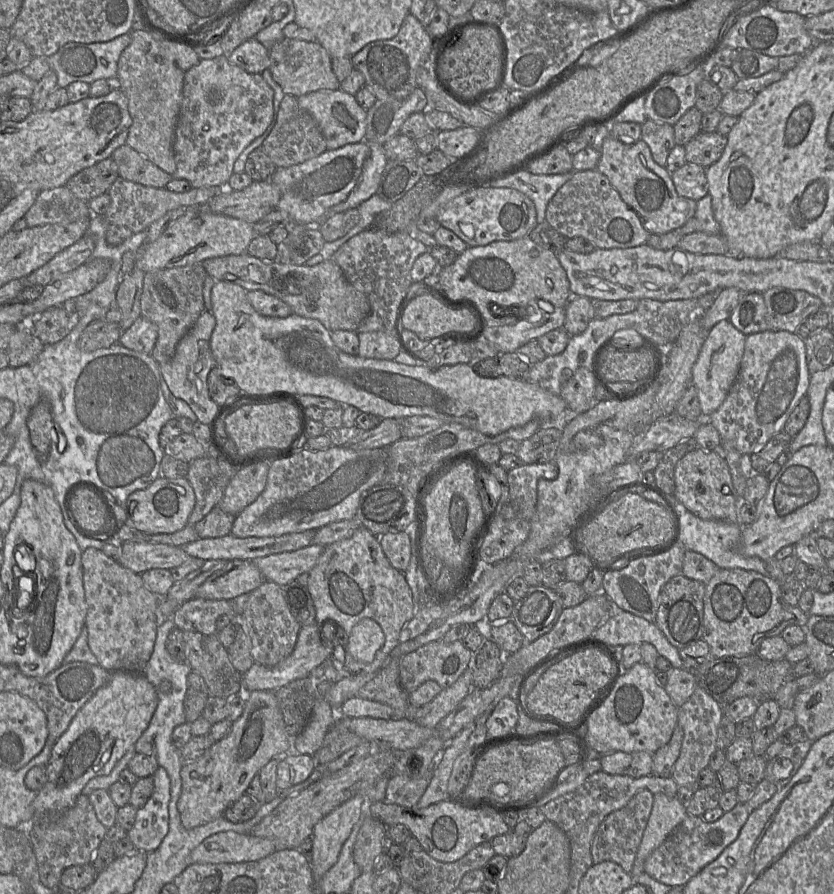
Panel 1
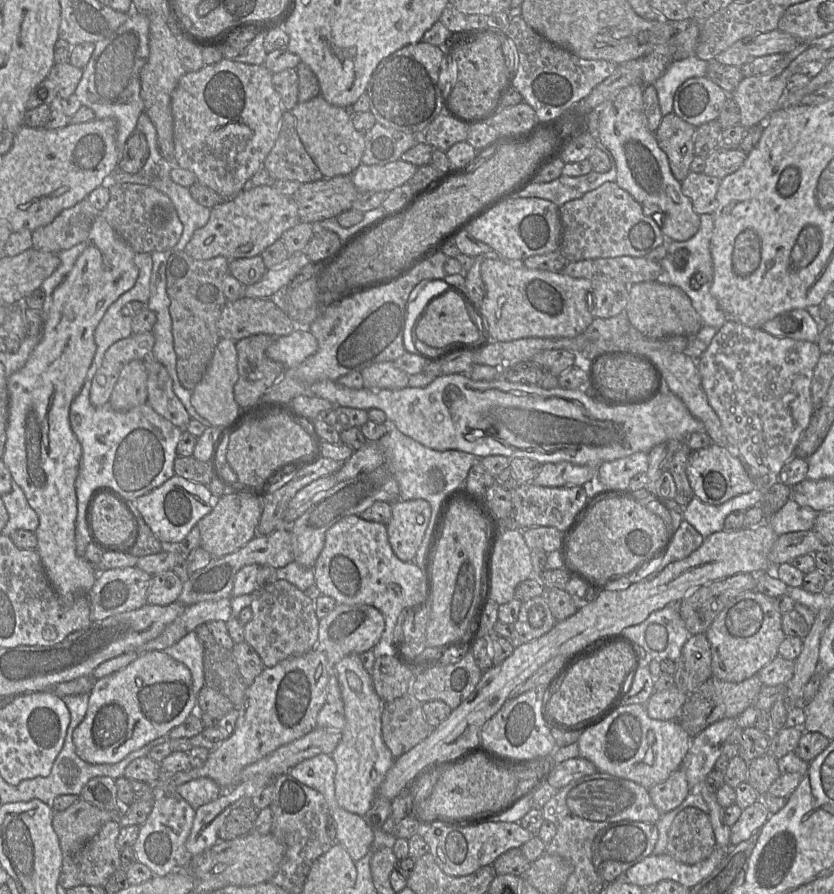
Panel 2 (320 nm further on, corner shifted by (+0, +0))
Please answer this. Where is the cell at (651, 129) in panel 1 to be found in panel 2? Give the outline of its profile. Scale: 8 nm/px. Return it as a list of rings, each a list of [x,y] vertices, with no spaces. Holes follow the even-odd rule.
[[[672,112],[663,117],[655,132],[659,147],[668,157],[671,172],[680,183],[690,172],[690,164],[695,156],[695,129]]]

